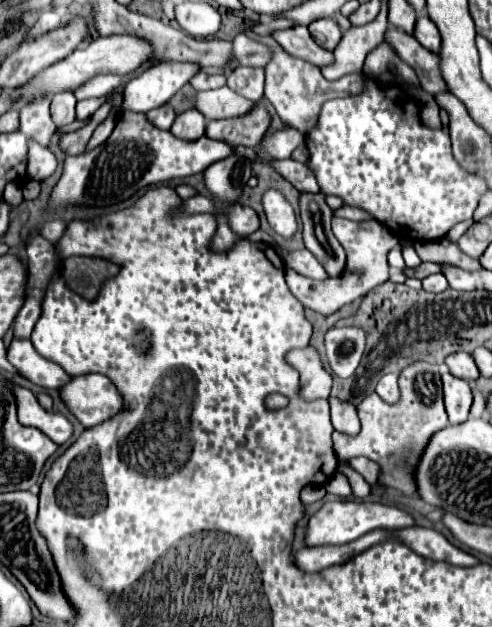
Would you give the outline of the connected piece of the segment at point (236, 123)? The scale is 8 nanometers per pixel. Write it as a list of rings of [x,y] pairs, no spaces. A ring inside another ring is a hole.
[[[256,103],[246,115],[208,121],[206,135],[236,145],[256,145],[262,139],[262,135],[268,131],[270,121],[272,117],[266,111],[266,107],[262,103]]]

